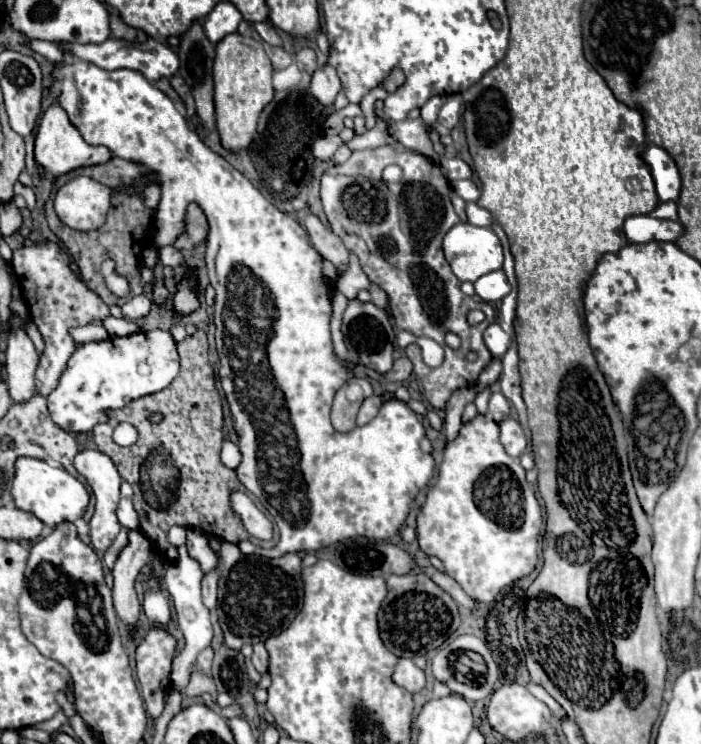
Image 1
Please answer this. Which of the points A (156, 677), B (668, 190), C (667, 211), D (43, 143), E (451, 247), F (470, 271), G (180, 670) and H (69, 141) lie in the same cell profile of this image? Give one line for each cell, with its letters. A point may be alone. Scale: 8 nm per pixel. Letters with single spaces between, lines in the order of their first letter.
A
B
C
D H
E F
G

